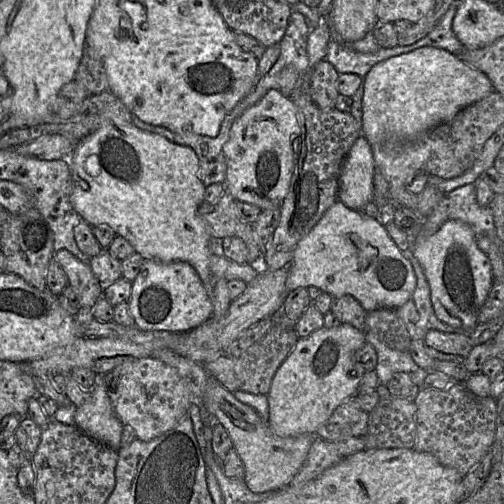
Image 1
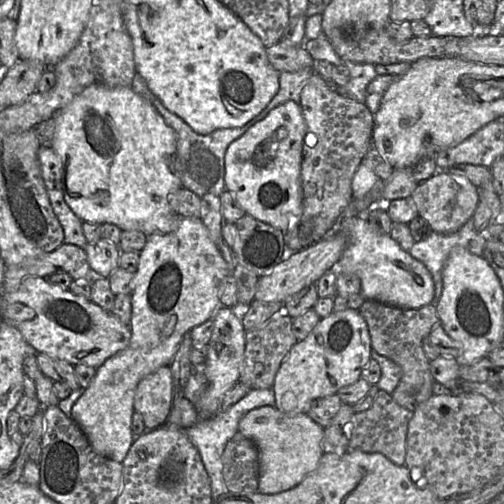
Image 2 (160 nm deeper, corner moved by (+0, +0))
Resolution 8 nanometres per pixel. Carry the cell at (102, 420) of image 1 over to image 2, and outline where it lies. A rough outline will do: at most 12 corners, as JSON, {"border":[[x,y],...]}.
{"border":[[200,218],[140,252],[129,345],[71,419],[122,463],[138,383],[210,319],[228,265]]}

